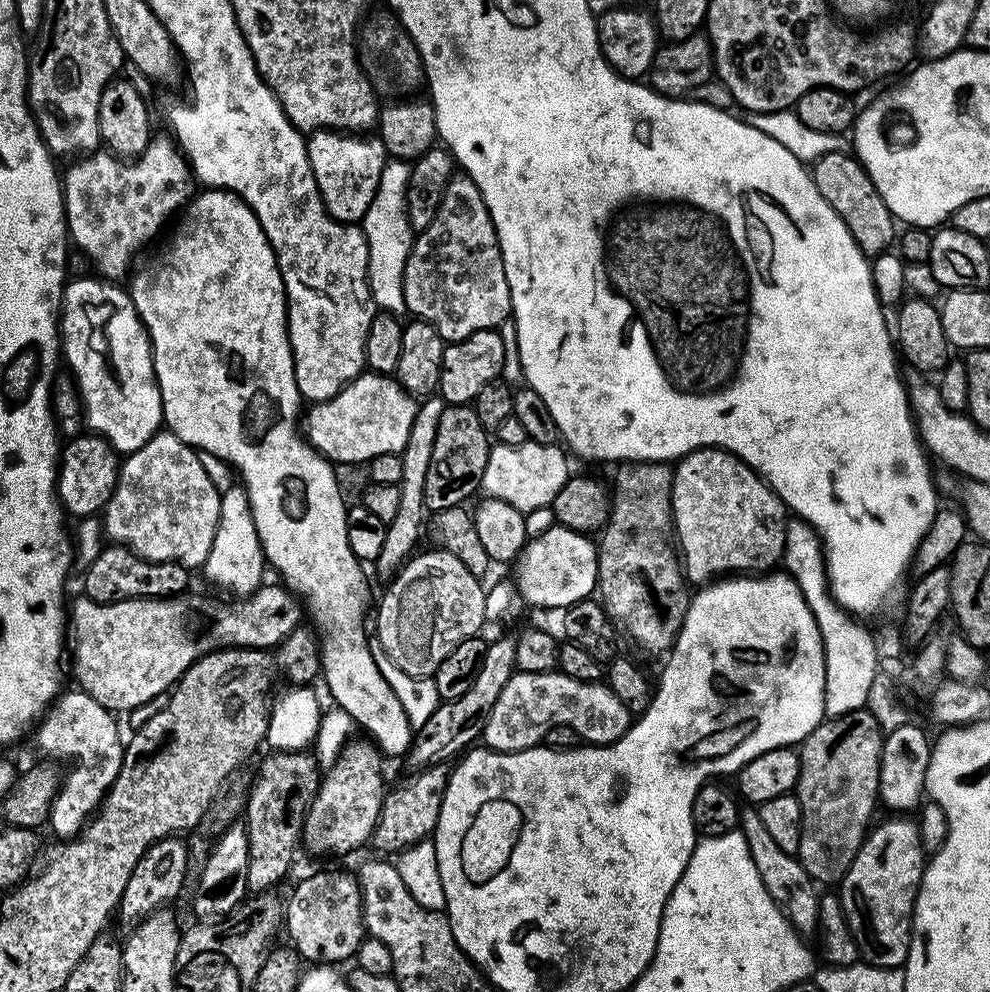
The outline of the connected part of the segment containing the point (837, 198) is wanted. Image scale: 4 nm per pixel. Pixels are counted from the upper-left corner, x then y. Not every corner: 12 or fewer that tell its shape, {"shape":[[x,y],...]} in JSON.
{"shape":[[841,150],[811,165],[818,194],[864,255],[898,224],[864,165]]}

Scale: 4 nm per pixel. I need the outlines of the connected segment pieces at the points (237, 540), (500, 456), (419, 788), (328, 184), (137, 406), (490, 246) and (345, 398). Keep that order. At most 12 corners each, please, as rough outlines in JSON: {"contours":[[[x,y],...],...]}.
{"contours":[[[224,488],[202,565],[212,584],[247,598],[266,561],[248,493]],[[492,444],[480,487],[525,514],[568,481],[565,449]],[[426,768],[383,800],[371,843],[396,854],[431,837],[449,773]],[[307,137],[325,210],[363,221],[386,159],[379,138]],[[69,279],[62,360],[117,453],[161,431],[152,341],[132,298]],[[453,175],[404,306],[445,342],[512,314],[490,210]],[[365,370],[302,432],[337,465],[404,450],[417,401]]]}

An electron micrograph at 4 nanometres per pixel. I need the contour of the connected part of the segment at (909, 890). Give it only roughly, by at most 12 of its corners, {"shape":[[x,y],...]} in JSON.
{"shape":[[915,819],[861,839],[838,895],[863,959],[900,968],[926,867]]}

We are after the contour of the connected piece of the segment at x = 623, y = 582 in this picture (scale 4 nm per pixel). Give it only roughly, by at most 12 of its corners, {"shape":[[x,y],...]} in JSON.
{"shape":[[624,462],[598,536],[599,599],[680,631],[673,469]]}

